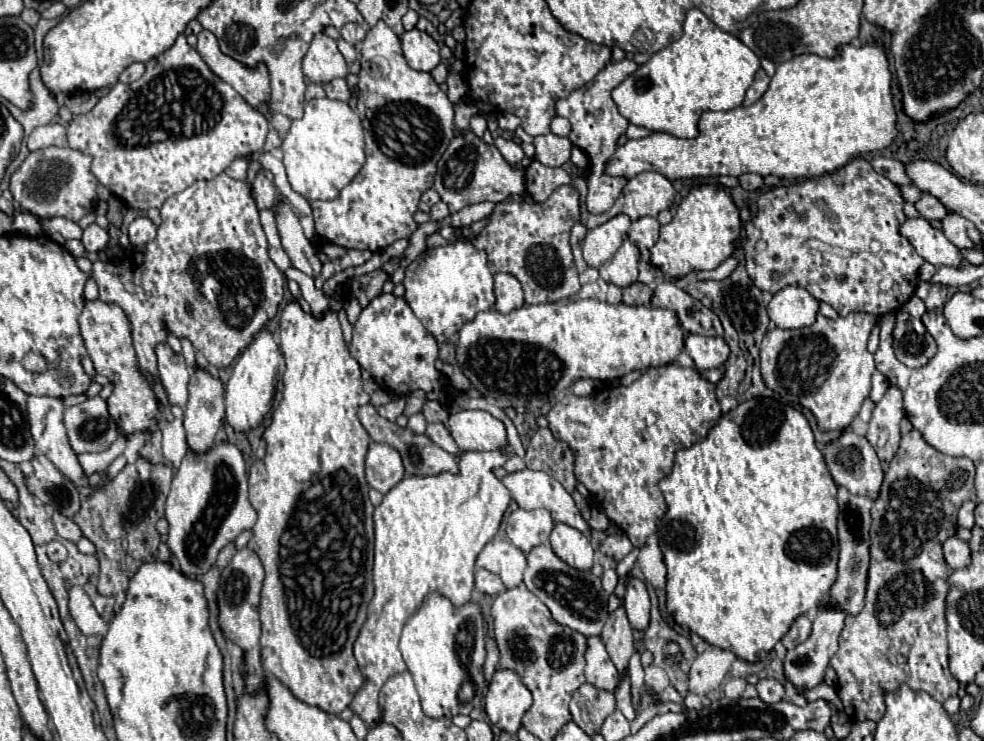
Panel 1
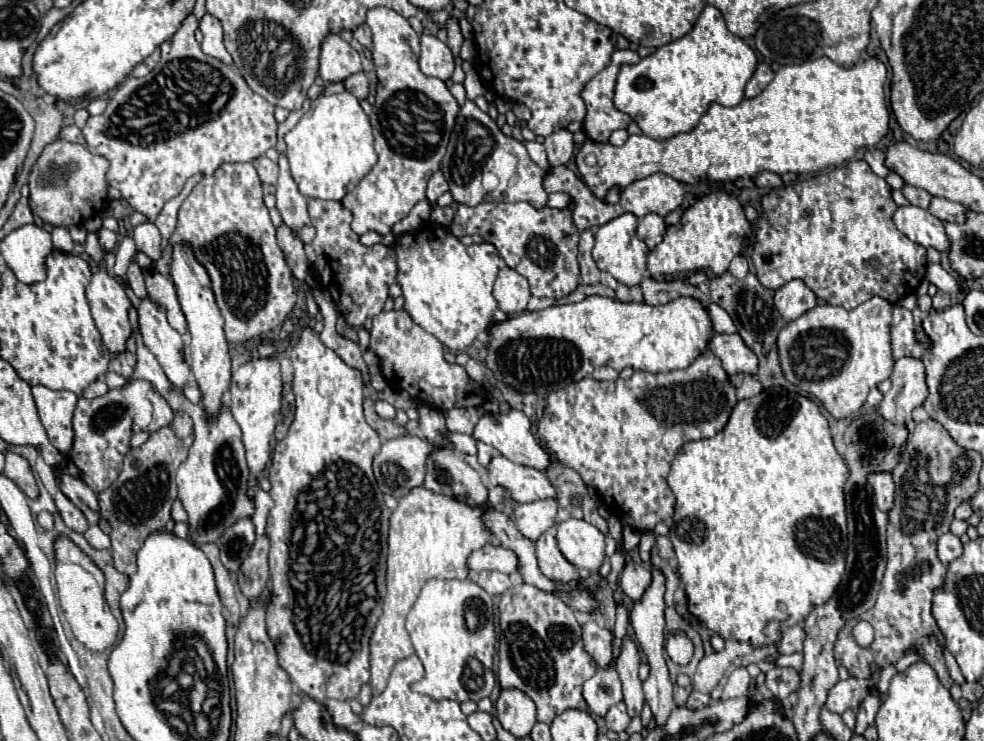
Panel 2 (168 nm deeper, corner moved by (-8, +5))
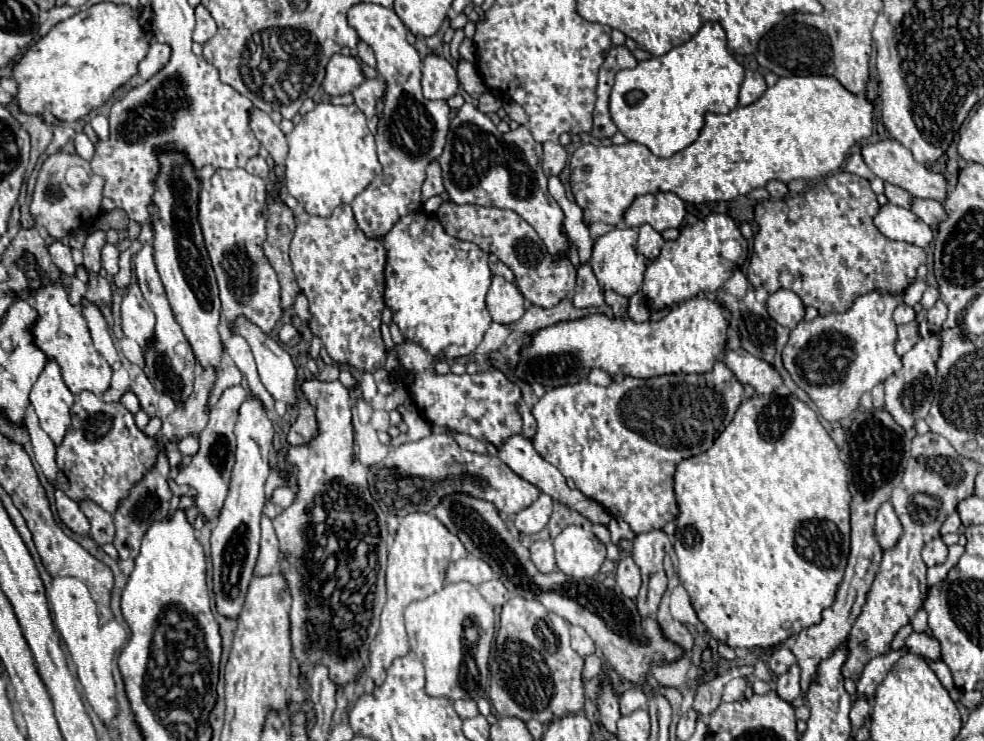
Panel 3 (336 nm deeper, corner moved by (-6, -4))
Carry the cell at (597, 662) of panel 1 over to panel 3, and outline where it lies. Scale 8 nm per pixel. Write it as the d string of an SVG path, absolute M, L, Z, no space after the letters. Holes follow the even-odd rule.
M571 625L571 647L573 647L581 657L587 657L587 655L593 655L593 653L595 653L595 643L593 643L593 639L585 633L583 627L577 627L577 625Z

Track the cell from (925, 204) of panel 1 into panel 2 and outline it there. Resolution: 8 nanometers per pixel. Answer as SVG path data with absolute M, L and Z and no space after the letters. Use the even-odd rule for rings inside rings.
M903 184L901 188L903 196L913 204L913 206L919 206L919 208L927 208L929 202L931 202L931 194L927 190L921 190L921 188L913 188L909 184Z

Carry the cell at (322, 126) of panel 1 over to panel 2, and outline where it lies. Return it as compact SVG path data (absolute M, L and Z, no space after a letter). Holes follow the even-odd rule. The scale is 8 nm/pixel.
M351 92L315 98L309 112L285 136L285 142L291 176L299 192L319 200L341 200L377 162L369 116Z

